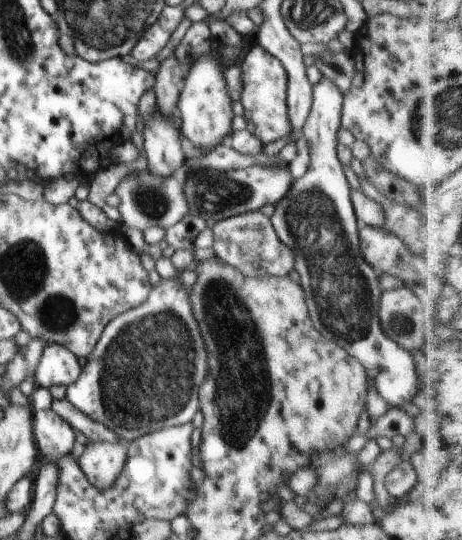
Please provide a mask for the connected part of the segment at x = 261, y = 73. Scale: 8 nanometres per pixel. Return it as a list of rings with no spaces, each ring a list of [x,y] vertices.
[[[259,44],[252,45],[241,65],[243,90],[240,103],[247,121],[246,128],[263,143],[273,143],[277,139],[287,137],[291,132],[291,123],[287,111],[288,77],[283,63],[271,53],[267,53]]]

